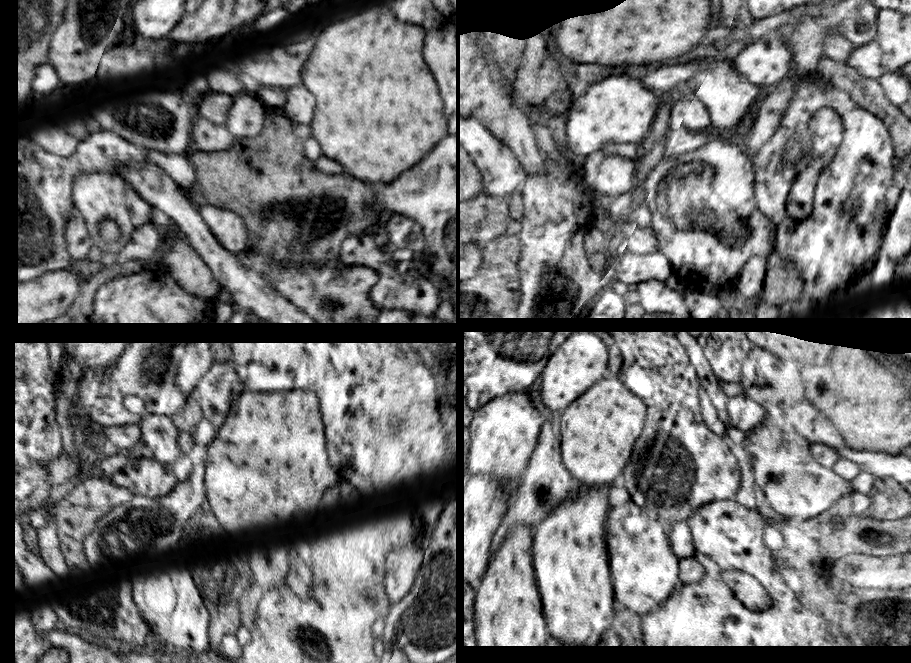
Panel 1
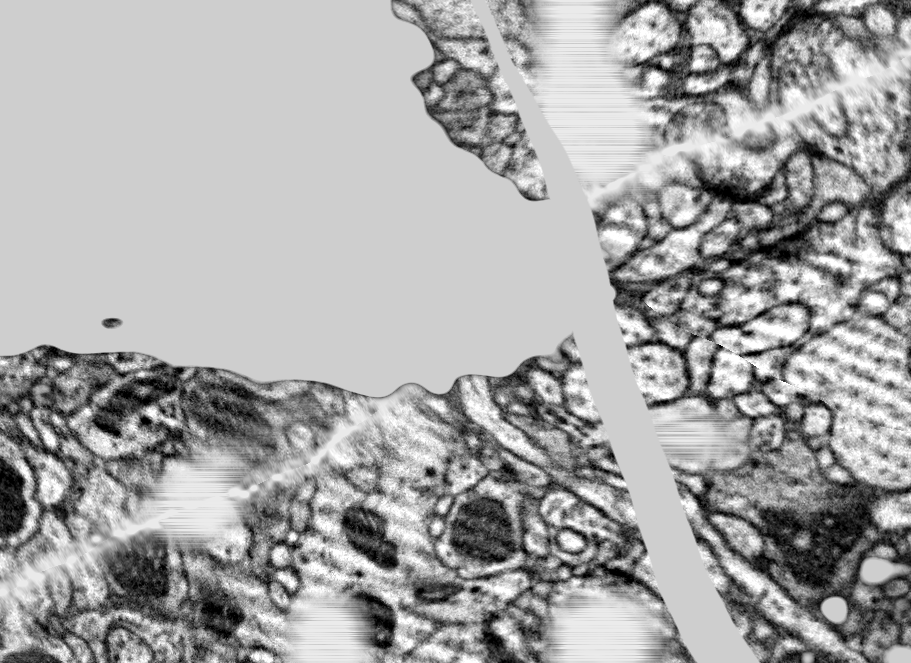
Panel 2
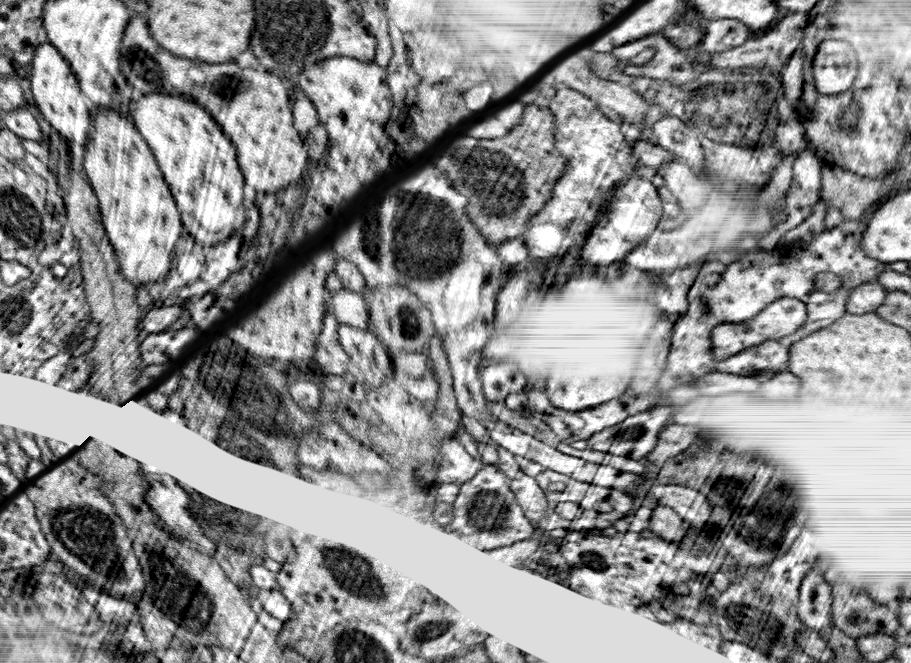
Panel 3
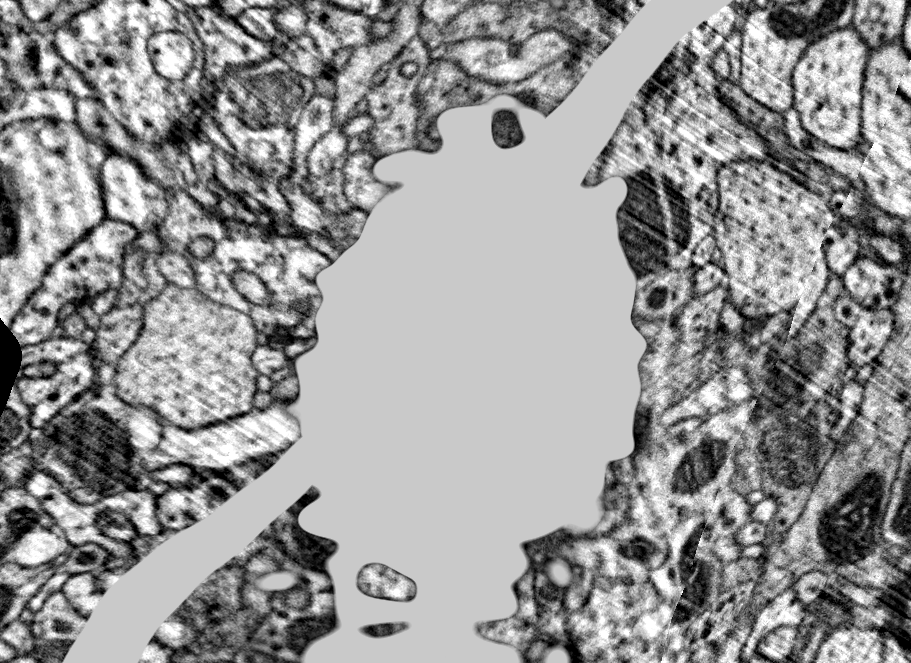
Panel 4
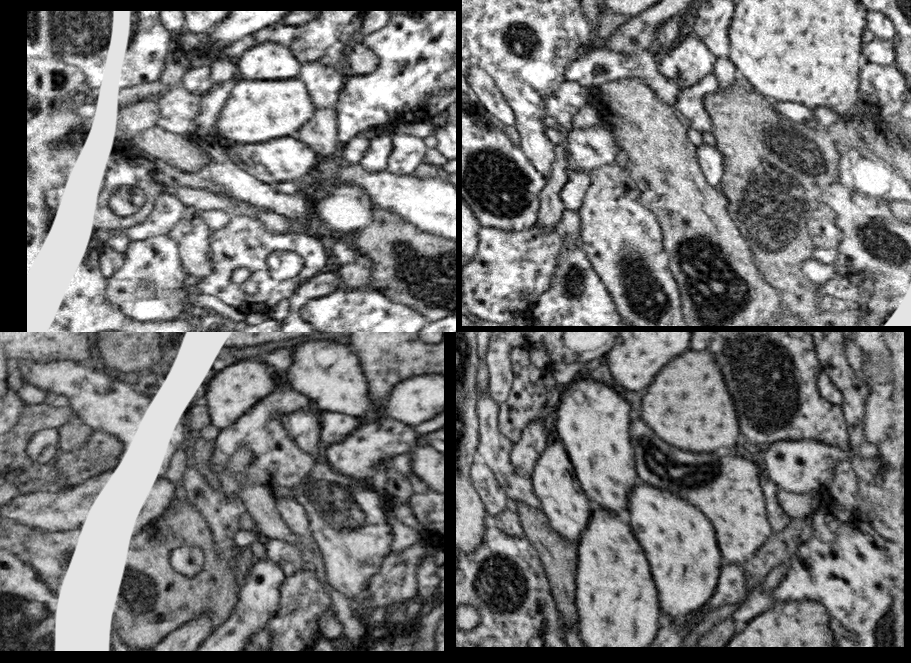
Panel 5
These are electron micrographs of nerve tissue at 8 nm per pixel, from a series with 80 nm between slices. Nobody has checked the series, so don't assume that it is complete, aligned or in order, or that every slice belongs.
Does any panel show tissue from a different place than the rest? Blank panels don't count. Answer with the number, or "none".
none

